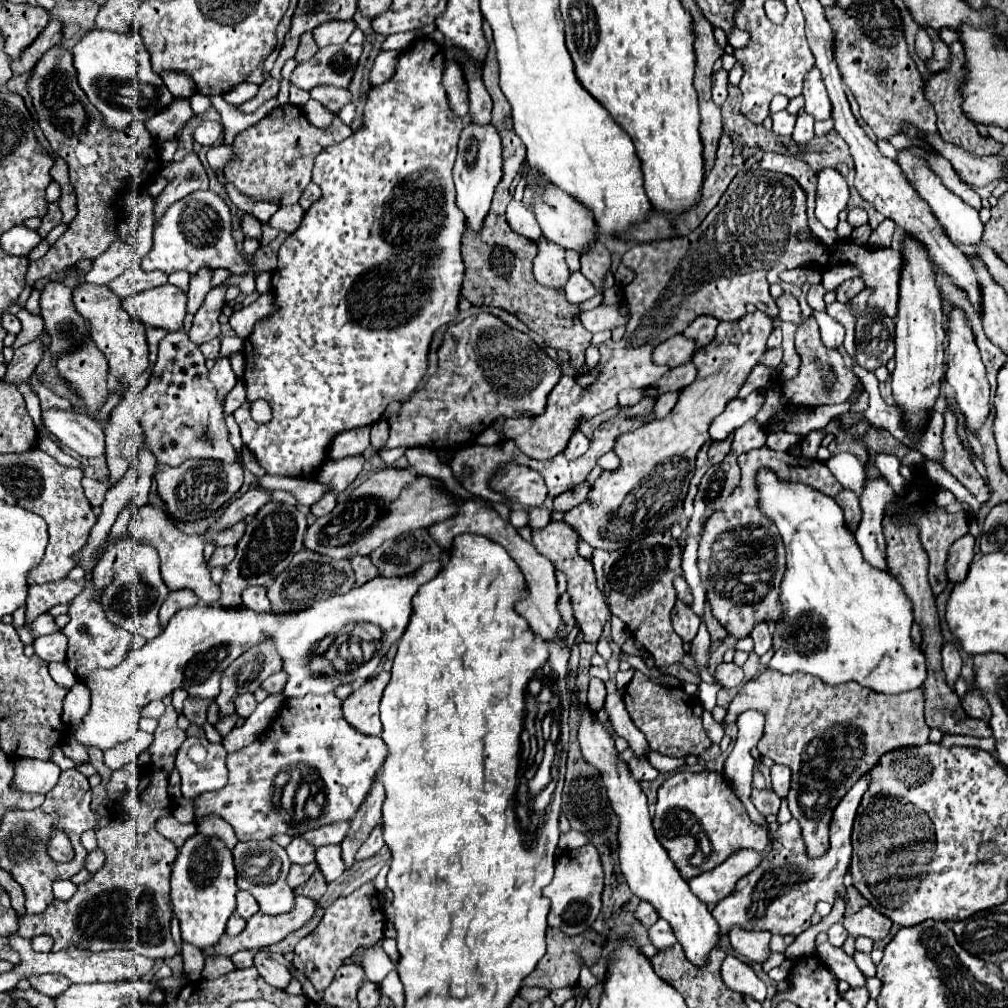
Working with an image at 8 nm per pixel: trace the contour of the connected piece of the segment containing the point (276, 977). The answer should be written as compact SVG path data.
M266 951L254 955L254 965L256 965L258 973L260 973L270 985L274 985L274 987L278 987L278 989L286 989L288 983L292 981L290 971L288 971L284 965L270 961Z

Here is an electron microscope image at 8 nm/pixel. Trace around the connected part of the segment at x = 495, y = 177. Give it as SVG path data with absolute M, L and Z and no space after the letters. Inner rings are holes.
M468 121L462 129L458 143L458 157L454 165L454 185L456 185L456 203L466 215L466 223L470 229L478 231L482 221L490 209L490 201L496 185L502 179L502 139L494 127L494 123L478 125Z

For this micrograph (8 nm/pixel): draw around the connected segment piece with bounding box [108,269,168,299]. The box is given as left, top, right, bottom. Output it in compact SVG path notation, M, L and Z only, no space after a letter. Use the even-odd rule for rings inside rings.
M136 269L136 271L126 271L122 273L120 277L116 277L114 281L108 283L108 287L122 299L130 297L130 295L136 295L144 289L150 289L150 287L158 287L158 285L164 285L168 281L168 275L164 271L142 271L142 269Z

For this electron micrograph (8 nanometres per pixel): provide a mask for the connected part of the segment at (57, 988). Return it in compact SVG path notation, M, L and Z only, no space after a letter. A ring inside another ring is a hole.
M38 975L30 977L28 981L32 983L32 987L36 987L40 993L48 997L58 997L62 995L62 991L66 991L66 987L72 985L64 975Z

